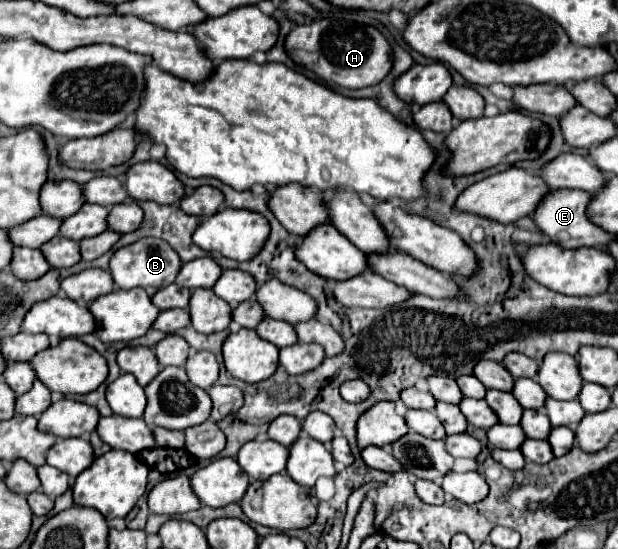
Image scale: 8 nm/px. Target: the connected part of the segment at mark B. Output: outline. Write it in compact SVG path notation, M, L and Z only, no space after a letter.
M141 238L135 244L119 248L113 254L111 264L109 264L109 272L111 272L117 288L131 290L131 288L141 286L149 292L149 296L153 296L159 288L173 284L179 270L181 270L181 260L179 260L177 252L173 248L169 248L169 244L165 244L165 240L157 240L157 238Z

